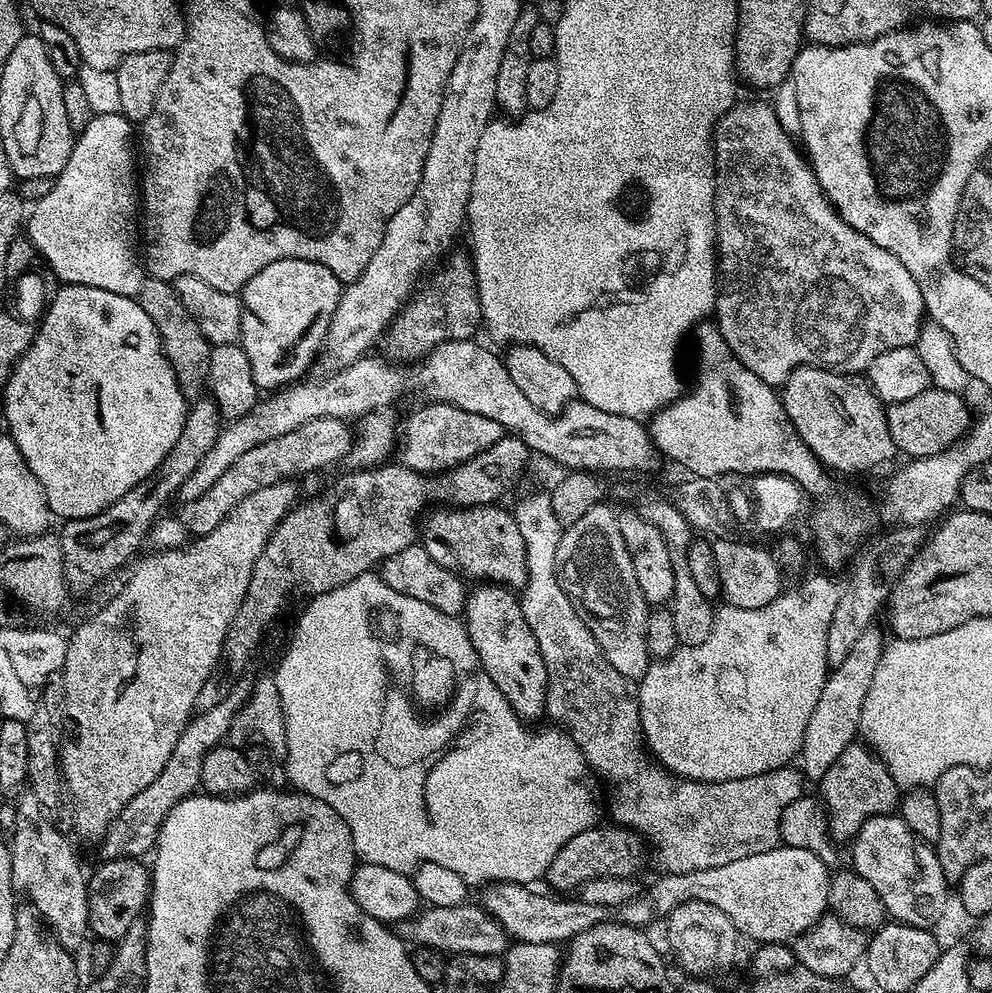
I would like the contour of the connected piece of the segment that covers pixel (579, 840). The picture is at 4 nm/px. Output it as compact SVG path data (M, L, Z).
M597 824L592 828L587 828L581 834L574 835L566 842L566 846L562 846L558 854L554 856L550 866L547 868L544 878L554 888L553 891L566 894L568 890L577 891L582 885L594 878L622 878L623 876L632 878L637 874L636 871L644 864L644 848L646 852L646 844L641 837L635 832L631 832L629 828L621 828L619 826L607 826Z

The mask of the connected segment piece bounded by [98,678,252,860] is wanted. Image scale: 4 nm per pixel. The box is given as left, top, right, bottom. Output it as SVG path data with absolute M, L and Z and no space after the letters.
M244 678L237 679L229 687L226 698L222 698L222 702L214 706L214 710L197 711L189 720L186 730L182 730L182 738L178 738L174 751L170 753L166 766L162 766L162 774L158 774L158 778L154 778L154 782L150 782L146 790L134 794L134 798L126 802L118 818L114 818L114 822L108 827L108 833L99 841L98 847L104 860L131 856L144 858L155 849L160 827L166 822L170 810L174 810L178 802L182 802L200 788L202 760L210 749L225 743L226 737L231 733L234 718L252 694L252 684L246 681Z

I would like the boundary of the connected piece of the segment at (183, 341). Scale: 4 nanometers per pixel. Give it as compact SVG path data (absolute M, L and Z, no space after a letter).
M145 279L139 290L138 299L142 310L150 314L150 322L160 335L160 344L164 348L166 358L174 370L174 378L178 378L178 386L182 390L185 400L191 402L200 399L208 387L208 374L210 372L210 356L213 345L198 330L198 322L190 318L190 310L182 306L175 287L167 280Z

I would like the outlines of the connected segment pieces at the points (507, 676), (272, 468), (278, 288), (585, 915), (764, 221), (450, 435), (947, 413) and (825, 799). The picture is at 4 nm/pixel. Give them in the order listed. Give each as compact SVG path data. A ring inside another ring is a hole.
M481 583L467 593L462 605L462 623L468 629L468 637L494 686L502 690L502 698L510 702L516 715L525 722L533 722L546 712L546 662L542 662L542 650L526 626L522 606L517 593L510 588L501 588L499 584Z
M327 416L314 418L314 422L298 426L298 430L290 430L290 434L270 438L270 442L254 446L254 450L246 450L246 454L242 454L238 462L234 462L234 466L230 466L230 470L226 470L210 490L206 490L206 494L187 505L186 527L189 533L193 537L210 534L218 527L218 522L222 522L222 518L226 518L226 514L246 498L246 494L254 494L254 490L262 490L262 486L274 486L283 480L299 477L299 472L316 472L338 460L343 461L352 449L353 439L349 421Z
M305 260L270 262L266 270L258 270L258 274L246 282L242 290L244 313L238 343L250 360L251 373L260 390L280 390L297 383L305 375L303 372L311 366L316 351L329 339L328 327L336 313L341 291L340 280L330 274L326 266Z
M782 844L762 854L735 859L725 866L690 871L686 874L668 873L639 896L620 907L590 906L579 898L558 898L532 892L531 887L511 884L505 880L492 882L483 889L482 907L504 928L513 941L525 944L563 945L582 934L590 926L609 923L647 927L648 923L666 914L675 913L679 905L693 900L708 901L724 912L729 925L756 940L755 943L789 943L812 928L823 917L828 907L831 871L813 851Z
M737 103L726 115L720 117L714 129L714 151L716 153L716 193L712 209L716 215L716 247L718 257L718 292L714 309L714 323L719 328L726 346L738 358L750 374L758 374L762 382L773 386L782 386L786 378L803 364L812 364L816 368L827 368L841 374L860 374L874 362L874 358L895 347L913 347L920 339L922 317L925 315L922 290L914 282L914 274L898 262L890 250L870 242L866 234L858 234L836 213L832 203L824 197L818 178L805 153L788 137L786 129L780 125L776 112L768 104Z
M428 402L423 406L425 408L410 413L405 424L403 421L402 443L398 448L399 463L416 472L447 473L448 469L456 468L462 462L482 454L506 434L503 426L498 422L490 418L482 418L482 414L470 414L470 410L462 410L453 404Z
M935 386L928 387L914 398L887 405L890 438L896 444L897 453L917 458L936 455L959 443L974 423L974 415L968 409L961 393L951 393Z
M853 742L850 746L846 746L846 750L842 750L842 754L838 754L834 766L830 766L830 770L826 770L826 774L818 782L818 788L820 788L819 799L828 812L828 829L831 830L833 841L836 842L855 840L858 830L862 830L862 826L870 818L893 815L899 809L902 795L902 790L894 782L888 767L864 742Z

